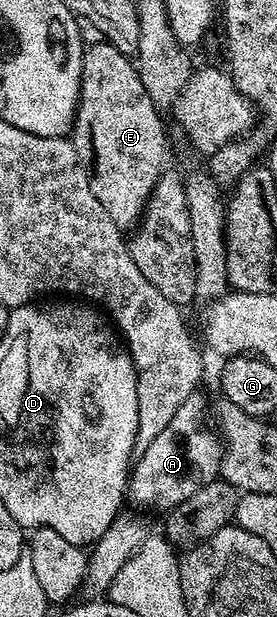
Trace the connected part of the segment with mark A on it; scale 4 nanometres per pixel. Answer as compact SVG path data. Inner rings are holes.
M196 391L188 398L184 398L184 406L172 414L172 422L152 438L152 442L147 448L141 449L140 455L133 461L130 478L128 481L128 500L134 504L139 504L142 508L163 508L169 510L175 508L180 502L192 498L196 490L200 490L208 482L219 479L220 467L222 464L222 441L213 431L202 428L202 419L207 419L208 404L202 397L201 391Z

